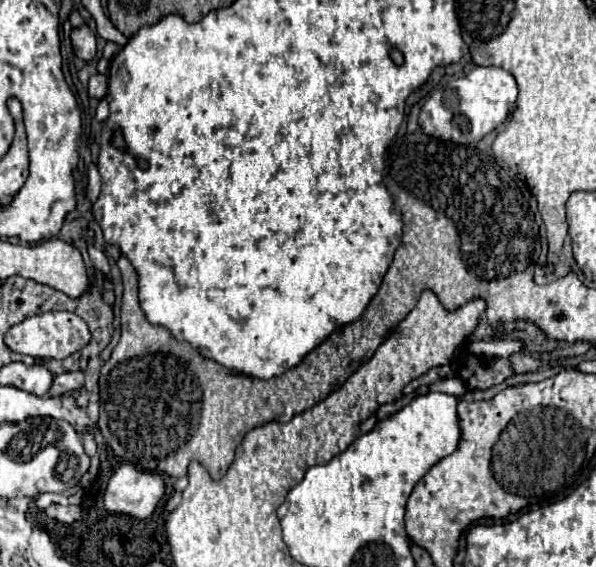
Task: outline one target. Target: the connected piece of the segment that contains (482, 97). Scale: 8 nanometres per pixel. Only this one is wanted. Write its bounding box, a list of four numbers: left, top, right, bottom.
[420,67,518,145]

